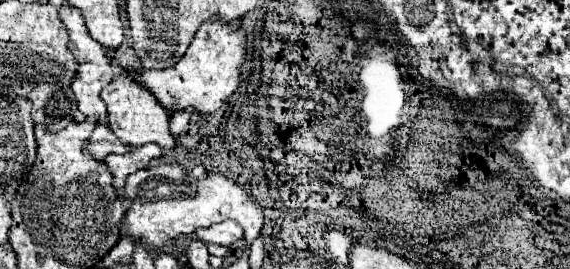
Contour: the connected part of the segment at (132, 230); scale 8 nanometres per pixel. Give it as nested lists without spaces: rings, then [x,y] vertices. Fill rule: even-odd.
[[[161,164],[143,168],[131,174],[121,200],[131,200],[131,208],[119,226],[121,236],[131,236],[149,248],[163,248],[175,242],[181,234],[193,234],[197,228],[207,228],[223,220],[235,220],[247,238],[247,248],[259,236],[263,226],[263,210],[247,196],[247,192],[225,176],[207,176],[203,180],[189,178],[179,166]]]

